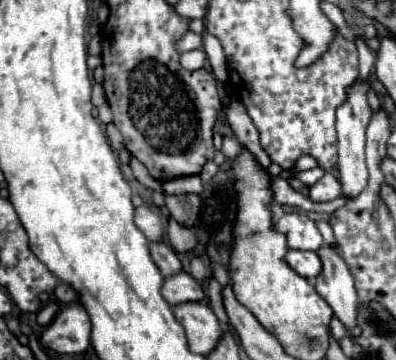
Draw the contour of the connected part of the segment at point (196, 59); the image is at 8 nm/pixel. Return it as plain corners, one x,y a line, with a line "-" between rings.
202,49
186,51
186,53
180,55
180,65
182,65
184,69
190,69
190,71
194,71
194,69
202,69
204,61
206,61
206,53
204,53

